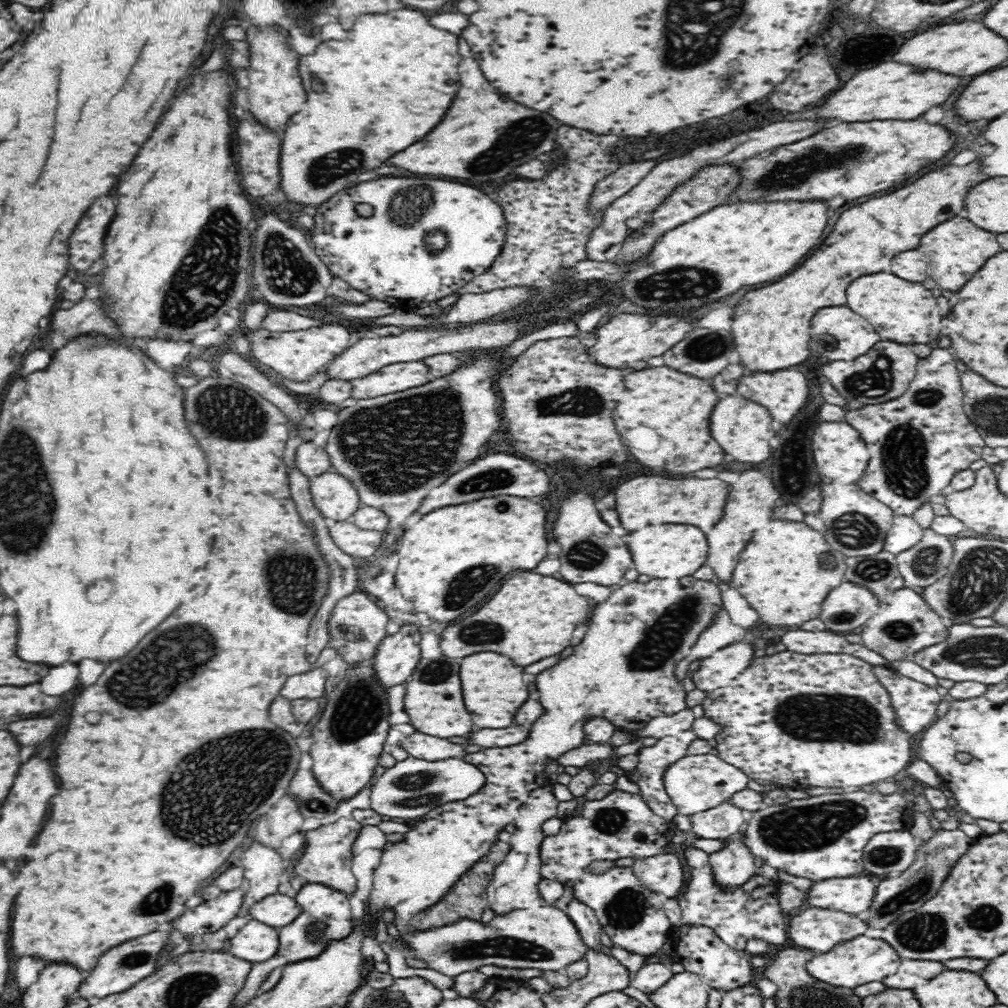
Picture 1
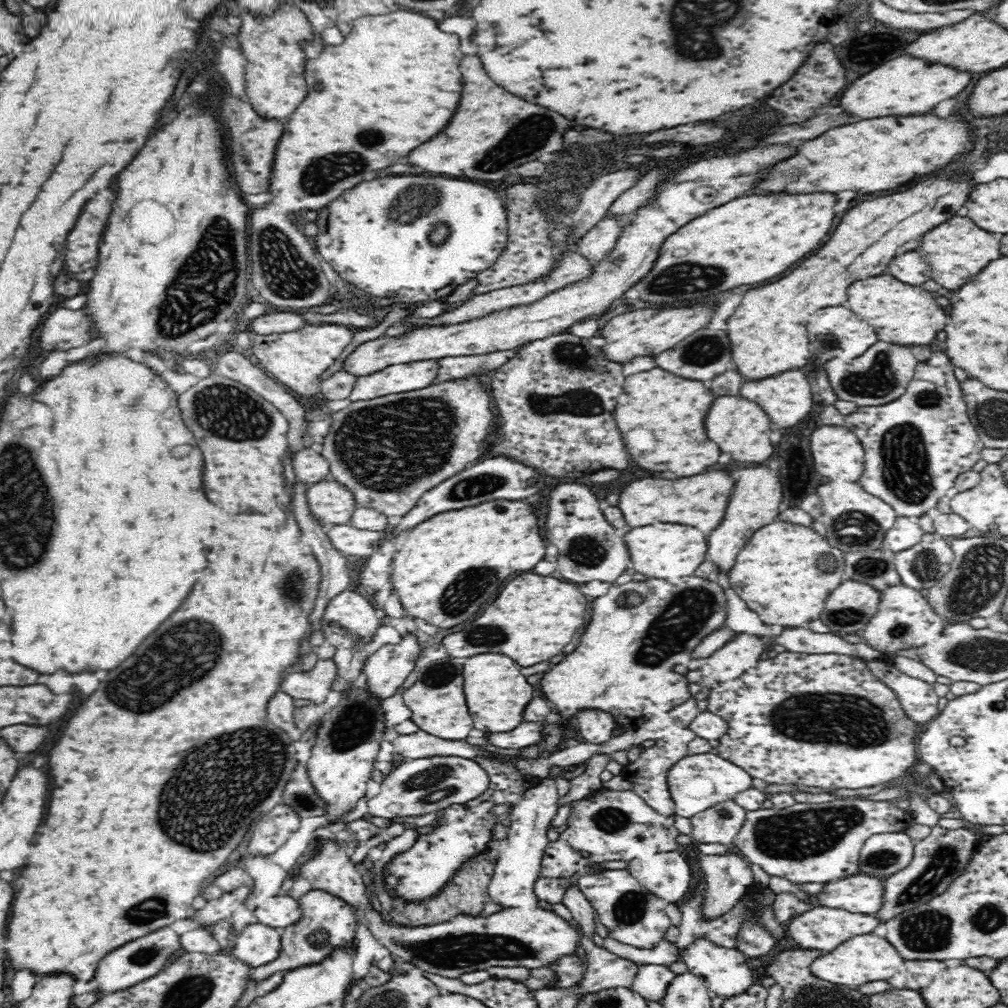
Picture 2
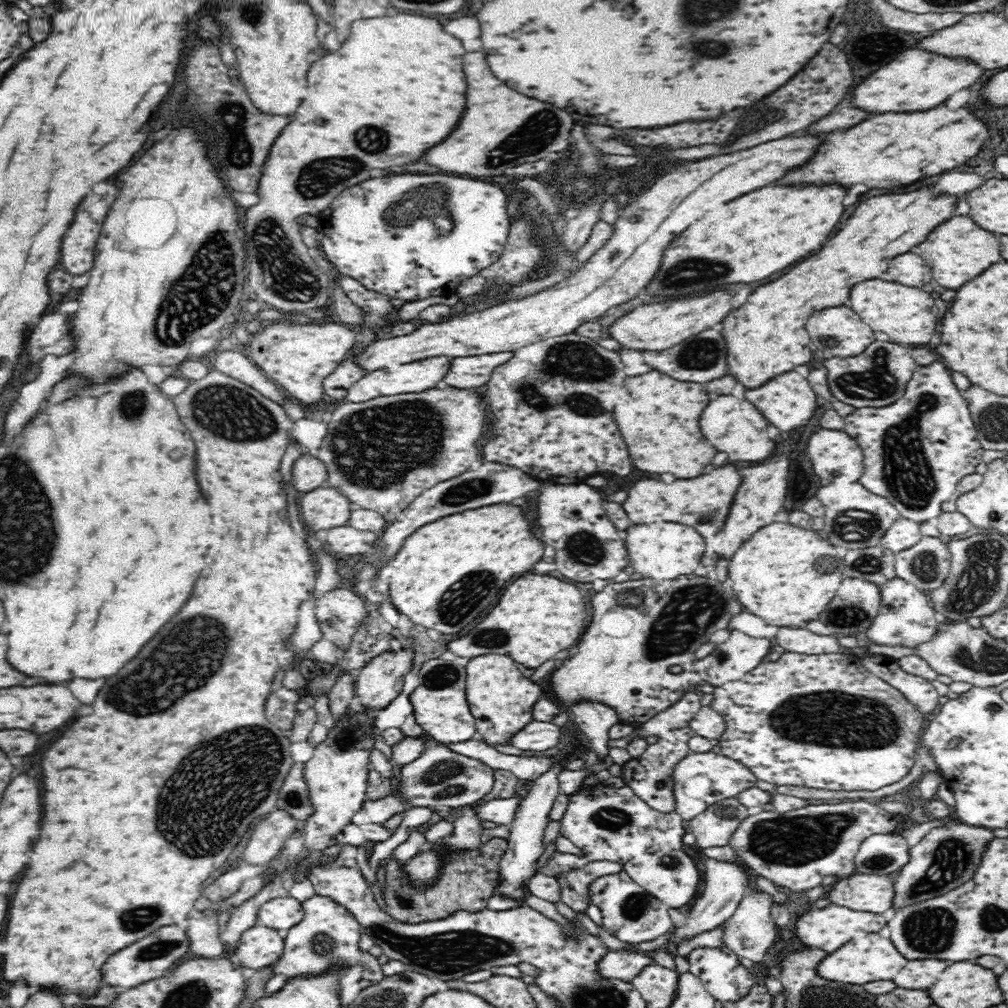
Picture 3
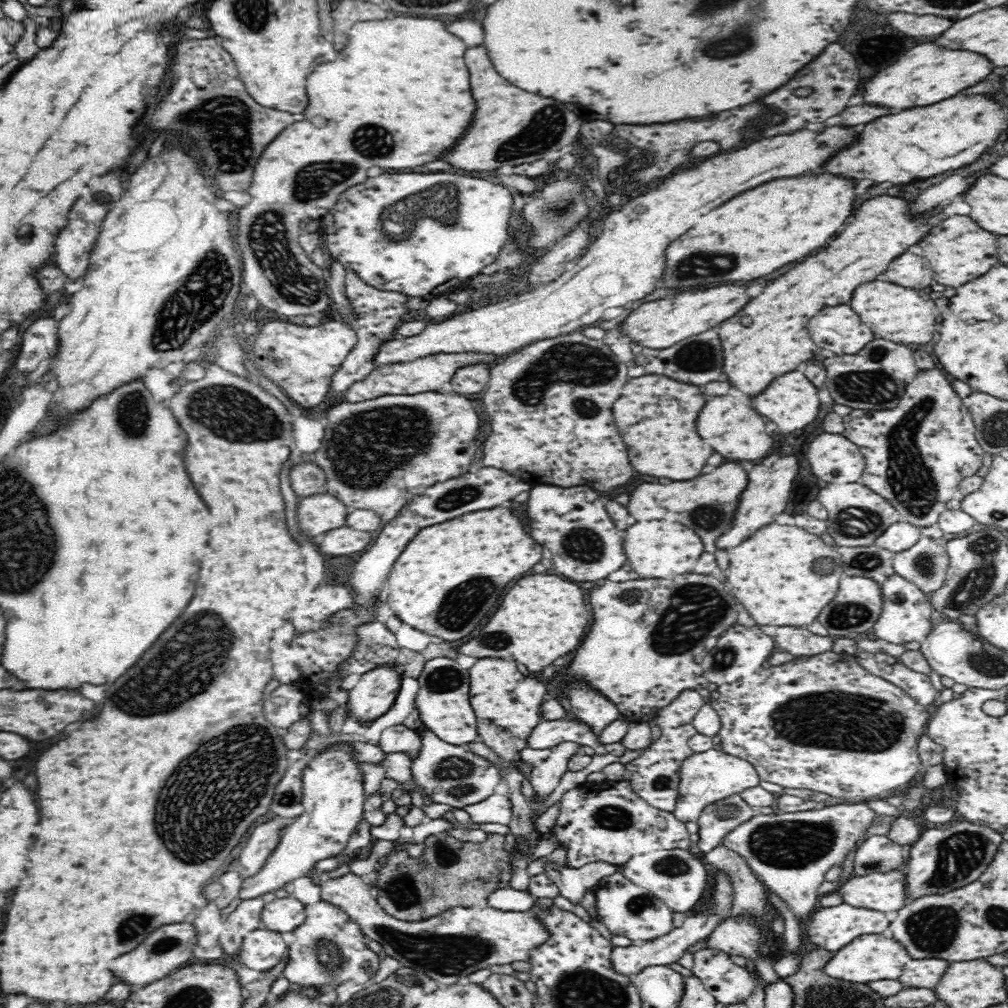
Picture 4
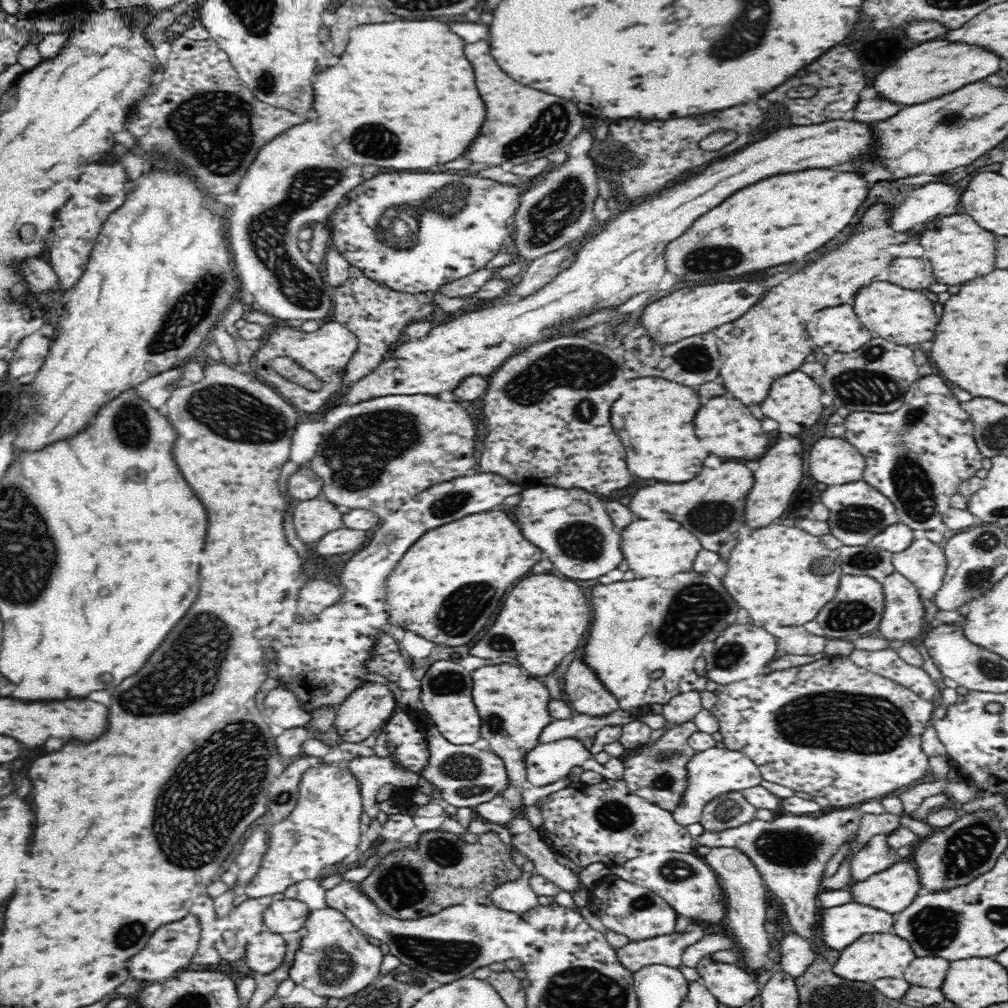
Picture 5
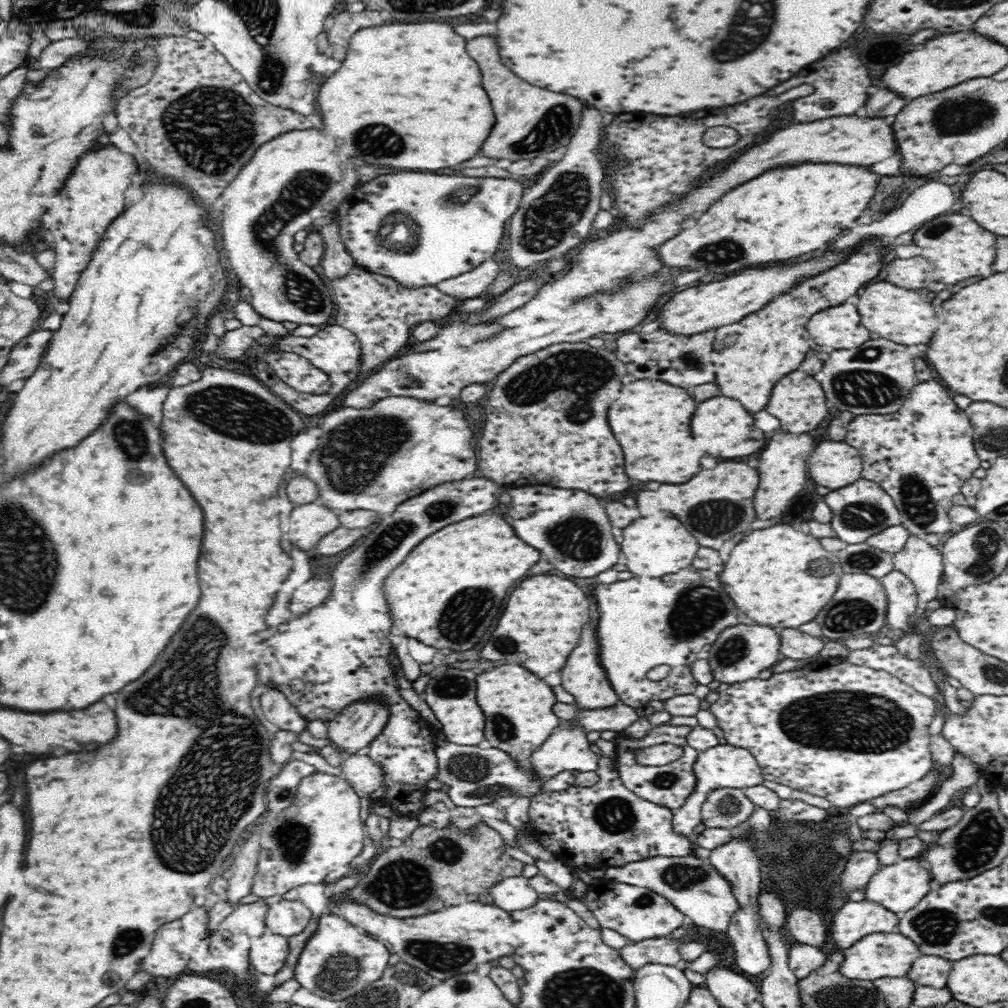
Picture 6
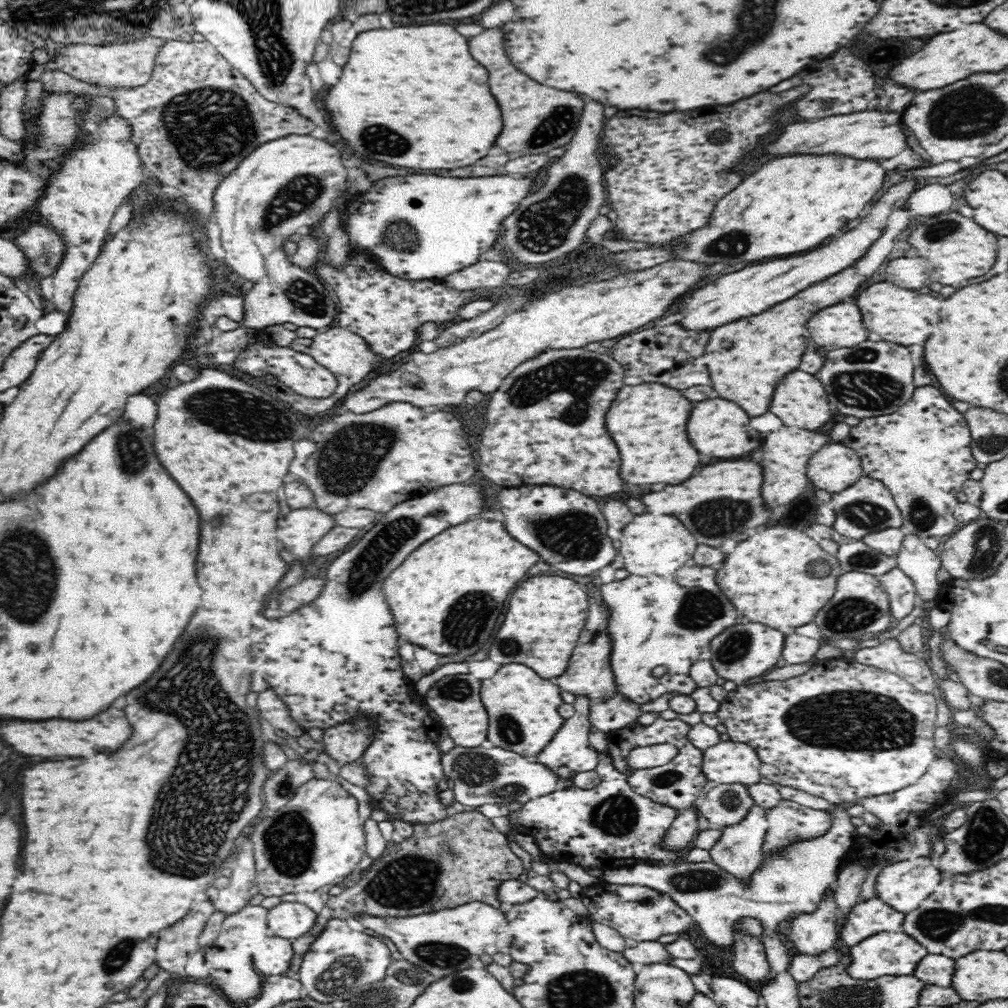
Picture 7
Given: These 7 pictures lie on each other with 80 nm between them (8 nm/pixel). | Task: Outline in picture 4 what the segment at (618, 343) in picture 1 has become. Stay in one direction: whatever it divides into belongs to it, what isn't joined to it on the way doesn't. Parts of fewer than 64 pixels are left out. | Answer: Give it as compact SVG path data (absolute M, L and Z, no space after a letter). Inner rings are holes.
M716 286L698 292L684 292L674 298L643 303L630 312L619 324L621 337L629 337L631 343L651 349L670 348L678 341L703 334L722 322L729 320L750 298L742 298L744 288L740 286Z

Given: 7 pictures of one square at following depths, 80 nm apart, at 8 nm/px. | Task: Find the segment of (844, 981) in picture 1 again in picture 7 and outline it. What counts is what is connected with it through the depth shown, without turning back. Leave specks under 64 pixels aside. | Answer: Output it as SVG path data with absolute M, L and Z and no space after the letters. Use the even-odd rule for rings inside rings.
M904 931L880 932L873 934L870 938L862 940L862 944L855 944L850 950L850 964L846 973L855 979L876 980L880 976L910 976L916 968L916 964L926 956L928 951L920 946L913 936L908 936Z

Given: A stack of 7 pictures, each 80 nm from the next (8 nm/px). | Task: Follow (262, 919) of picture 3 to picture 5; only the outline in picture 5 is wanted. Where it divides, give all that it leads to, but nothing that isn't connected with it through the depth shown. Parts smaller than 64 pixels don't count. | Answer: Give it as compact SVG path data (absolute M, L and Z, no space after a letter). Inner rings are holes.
M298 899L273 900L263 913L267 930L285 937L292 937L302 931L310 910Z

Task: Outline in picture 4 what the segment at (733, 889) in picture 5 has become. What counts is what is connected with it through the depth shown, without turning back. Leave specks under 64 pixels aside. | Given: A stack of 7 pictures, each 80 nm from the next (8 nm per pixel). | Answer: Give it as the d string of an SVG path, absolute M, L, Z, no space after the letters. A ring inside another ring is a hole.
M723 845L705 854L705 859L734 880L732 881L732 886L735 886L732 917L743 913L752 913L754 917L767 914L766 886L752 872L746 859Z

